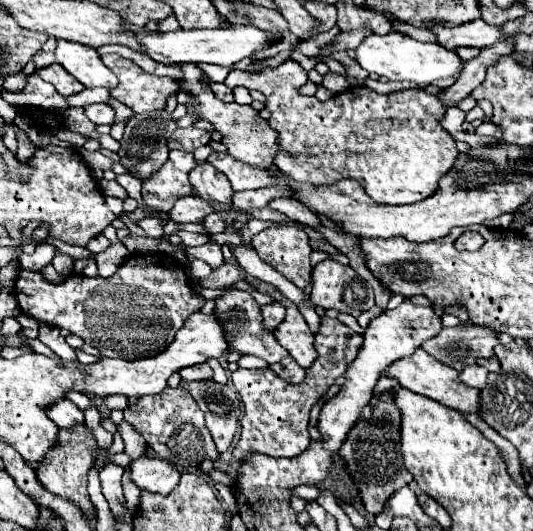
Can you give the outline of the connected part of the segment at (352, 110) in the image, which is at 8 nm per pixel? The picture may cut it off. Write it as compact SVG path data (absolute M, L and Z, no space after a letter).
M280 65L260 71L232 69L224 83L264 93L270 111L268 123L276 127L282 141L282 155L274 161L292 179L334 183L334 179L352 177L358 179L372 201L408 205L434 195L440 177L454 167L456 141L440 125L446 109L424 89L380 95L368 87L348 87L328 101L318 101L292 91L292 79L288 85L286 75L292 75L292 71L284 73Z

